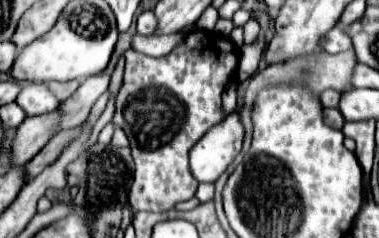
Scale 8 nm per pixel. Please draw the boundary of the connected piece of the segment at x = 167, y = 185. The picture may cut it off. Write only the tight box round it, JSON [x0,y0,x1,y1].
[113,30,239,212]

